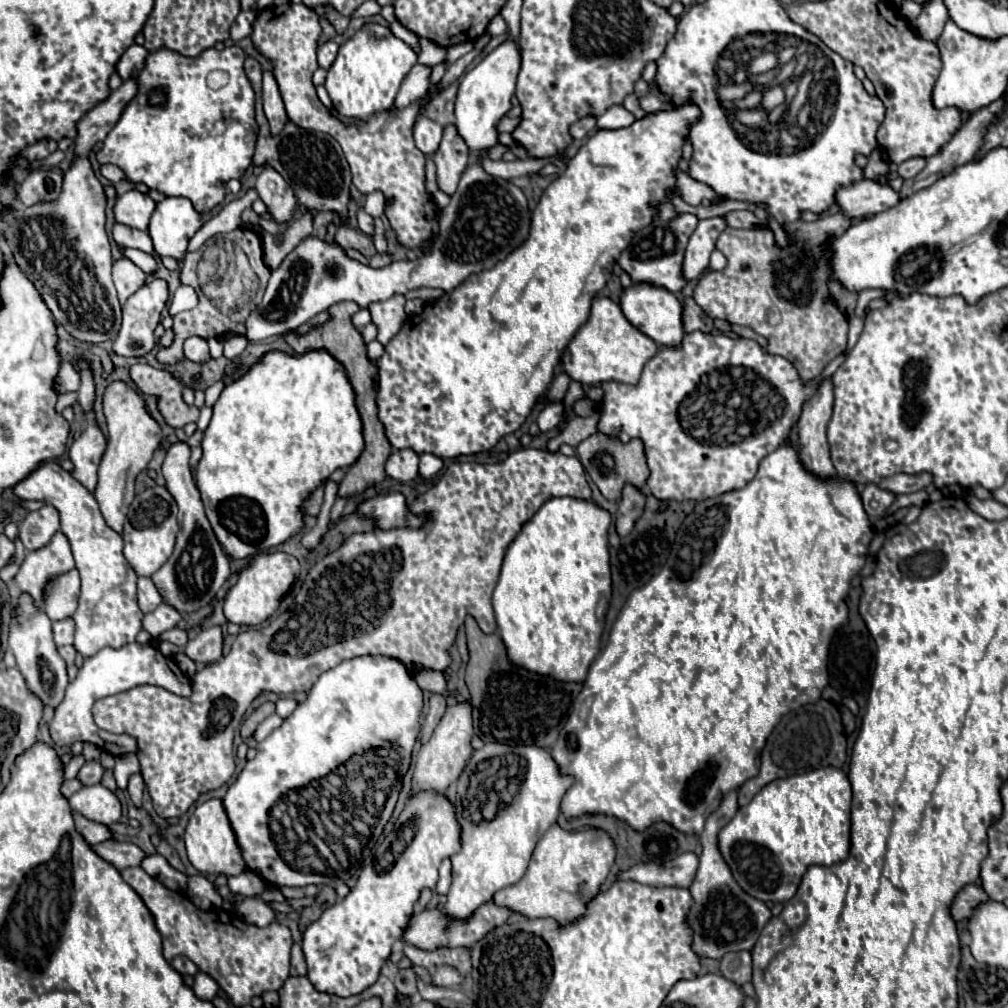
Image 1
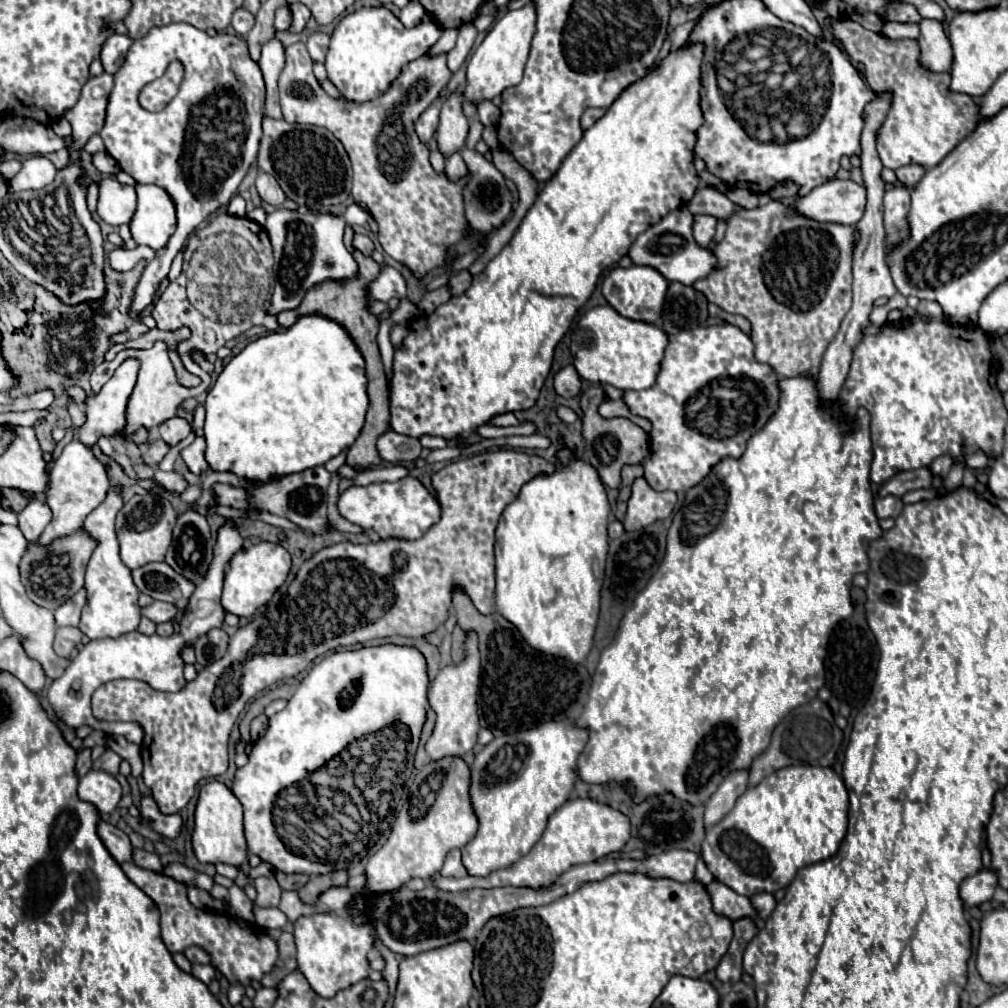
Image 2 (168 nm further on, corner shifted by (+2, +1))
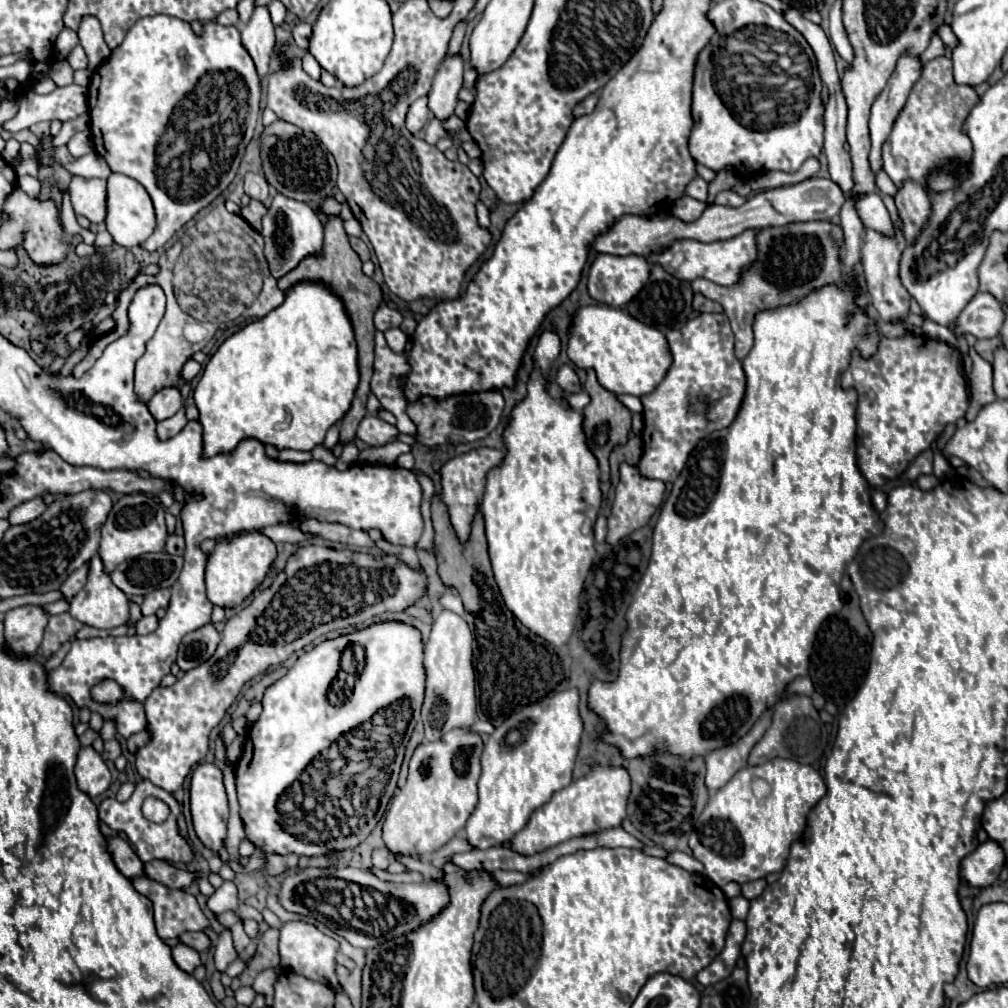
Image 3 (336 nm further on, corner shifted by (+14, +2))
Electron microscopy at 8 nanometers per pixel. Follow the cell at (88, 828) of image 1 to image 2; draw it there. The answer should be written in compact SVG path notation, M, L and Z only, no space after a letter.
M100 821L98 823L98 835L102 839L102 843L106 845L106 849L110 851L110 855L118 861L118 863L124 863L124 861L132 861L132 843L128 839L128 835L124 831L120 831L118 827L106 823L106 821Z

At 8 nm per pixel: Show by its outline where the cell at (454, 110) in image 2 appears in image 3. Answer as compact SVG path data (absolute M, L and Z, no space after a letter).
M456 54L446 58L434 76L432 90L428 94L430 100L428 108L432 116L438 118L440 122L454 116L454 108L458 104L458 92L462 88L462 72L464 72L464 62Z

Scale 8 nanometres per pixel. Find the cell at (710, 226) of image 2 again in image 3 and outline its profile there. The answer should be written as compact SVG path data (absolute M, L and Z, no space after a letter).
M682 196L680 200L674 202L672 212L676 218L680 218L682 222L696 222L696 218L700 218L700 214L706 210L706 202L698 202L694 198Z

